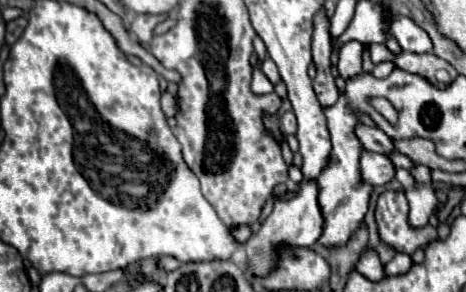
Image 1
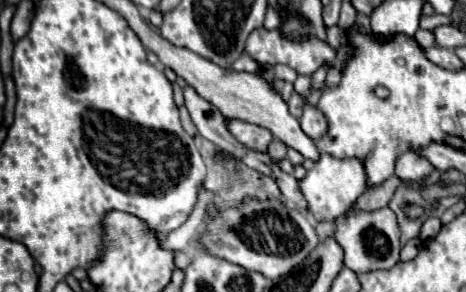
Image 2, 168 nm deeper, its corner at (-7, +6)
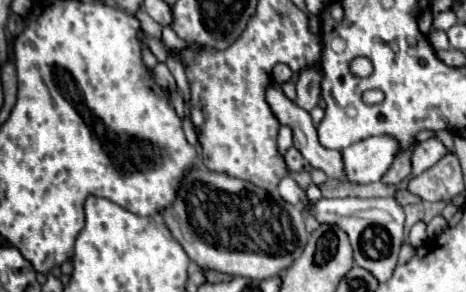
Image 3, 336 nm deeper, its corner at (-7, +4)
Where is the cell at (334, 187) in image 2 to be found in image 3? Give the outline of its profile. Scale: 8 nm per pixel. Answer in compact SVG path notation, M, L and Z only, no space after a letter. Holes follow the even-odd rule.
M376 135L362 139L342 151L346 177L350 183L380 181L390 169L400 145L392 135Z

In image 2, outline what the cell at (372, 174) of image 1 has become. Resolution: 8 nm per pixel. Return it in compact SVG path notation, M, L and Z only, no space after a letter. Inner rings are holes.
M402 153L396 159L396 169L394 175L400 177L402 181L416 181L420 177L428 177L434 171L430 161L420 157L418 153Z

